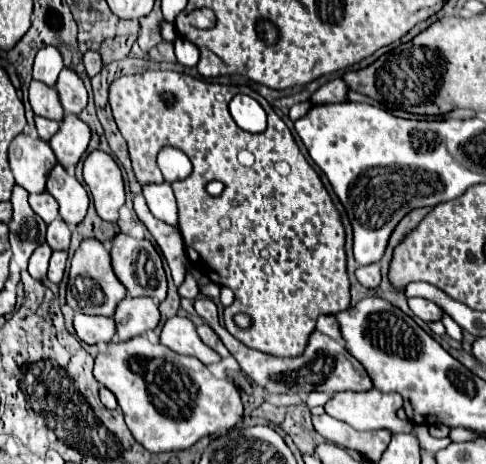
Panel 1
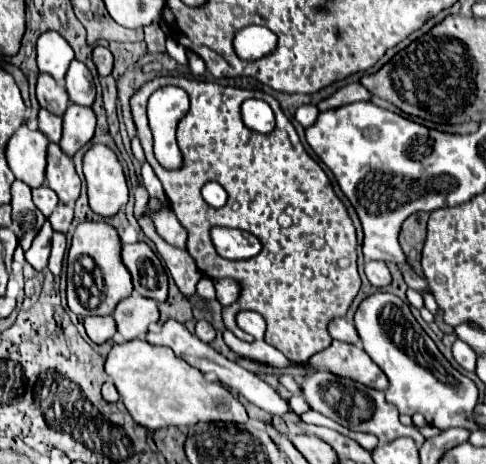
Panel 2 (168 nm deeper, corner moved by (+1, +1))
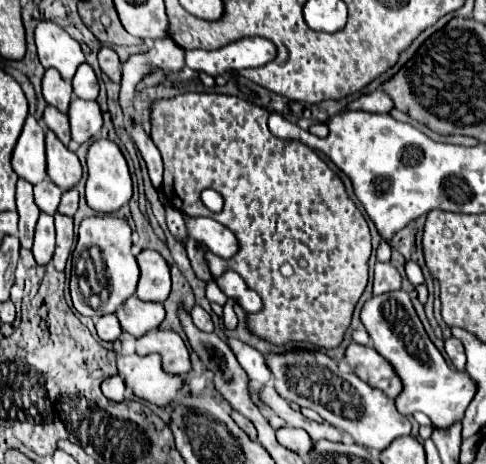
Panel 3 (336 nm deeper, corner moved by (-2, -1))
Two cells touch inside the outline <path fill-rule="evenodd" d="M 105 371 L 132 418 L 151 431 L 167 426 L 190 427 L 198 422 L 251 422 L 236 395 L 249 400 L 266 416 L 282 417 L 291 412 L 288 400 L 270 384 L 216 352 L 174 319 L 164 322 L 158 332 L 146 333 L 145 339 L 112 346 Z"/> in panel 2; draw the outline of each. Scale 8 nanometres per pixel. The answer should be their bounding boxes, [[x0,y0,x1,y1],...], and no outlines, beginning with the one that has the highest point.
[[145,319,291,417],[105,339,249,431]]

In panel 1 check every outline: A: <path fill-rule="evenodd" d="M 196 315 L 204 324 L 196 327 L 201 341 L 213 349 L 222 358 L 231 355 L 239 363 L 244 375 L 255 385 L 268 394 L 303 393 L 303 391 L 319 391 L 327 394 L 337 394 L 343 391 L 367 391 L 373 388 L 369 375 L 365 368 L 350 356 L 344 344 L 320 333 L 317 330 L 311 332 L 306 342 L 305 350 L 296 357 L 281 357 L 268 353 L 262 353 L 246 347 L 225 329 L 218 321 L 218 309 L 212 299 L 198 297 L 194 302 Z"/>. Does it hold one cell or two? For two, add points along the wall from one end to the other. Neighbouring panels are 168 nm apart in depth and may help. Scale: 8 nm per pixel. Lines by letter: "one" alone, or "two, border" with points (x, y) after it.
A: two, border (204, 324), (206, 323), (214, 332), (229, 354)

